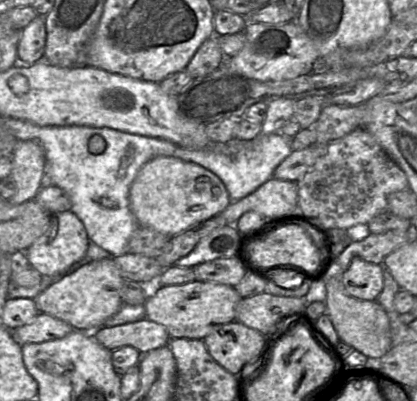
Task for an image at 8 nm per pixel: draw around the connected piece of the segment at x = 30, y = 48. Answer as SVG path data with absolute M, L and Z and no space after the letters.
M36 16L21 30L17 46L16 62L32 66L43 61L46 43L46 30L43 16Z

